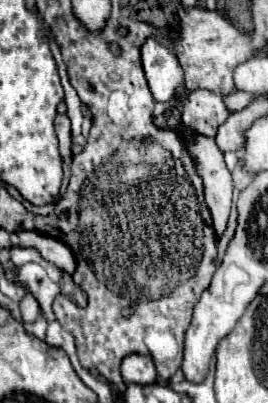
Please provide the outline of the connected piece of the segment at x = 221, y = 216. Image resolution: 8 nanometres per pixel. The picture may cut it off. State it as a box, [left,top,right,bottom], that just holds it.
[183,134,233,240]

